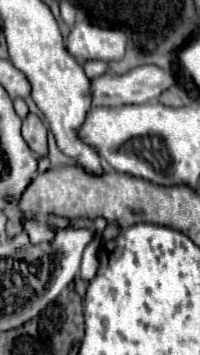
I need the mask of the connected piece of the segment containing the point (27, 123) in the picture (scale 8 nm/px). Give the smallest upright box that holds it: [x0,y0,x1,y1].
[21,113,47,157]

